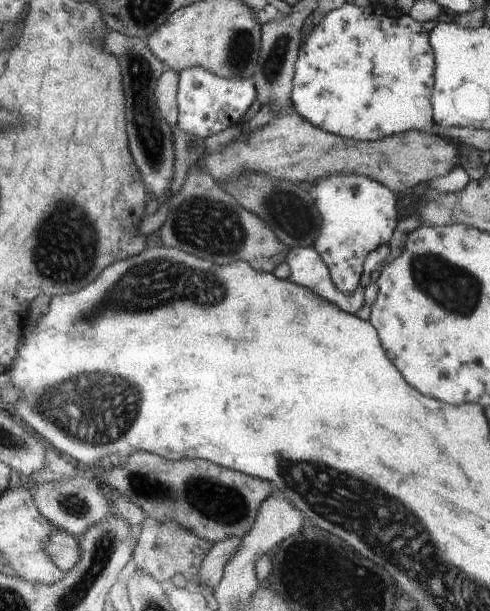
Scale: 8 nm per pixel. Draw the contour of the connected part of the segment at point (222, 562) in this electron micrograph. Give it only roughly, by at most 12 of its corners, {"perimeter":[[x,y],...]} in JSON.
{"perimeter":[[229,536],[213,543],[203,558],[201,588],[214,589],[225,576],[229,558],[242,538]]}

